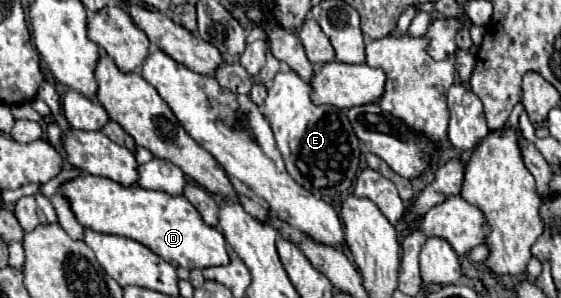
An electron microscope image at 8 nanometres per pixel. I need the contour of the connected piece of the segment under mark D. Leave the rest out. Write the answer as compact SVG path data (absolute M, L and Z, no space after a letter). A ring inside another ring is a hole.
M83 174L63 182L61 192L67 196L71 212L83 228L137 240L175 268L203 270L207 266L221 266L229 262L223 234L207 226L185 196L169 196L165 192L145 190L139 186L123 188L109 178L93 174Z

